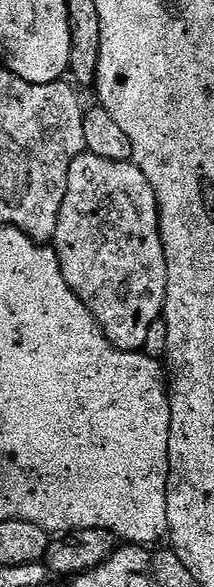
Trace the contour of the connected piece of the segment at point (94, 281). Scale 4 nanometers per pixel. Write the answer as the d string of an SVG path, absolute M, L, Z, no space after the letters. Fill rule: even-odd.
M87 152L80 154L74 160L74 164L70 164L68 187L66 196L62 200L62 212L58 216L54 249L60 261L62 276L66 276L66 284L70 284L70 288L78 296L78 300L82 300L82 304L86 304L86 308L90 308L90 312L98 320L100 327L104 329L104 335L120 350L143 351L146 336L150 336L150 328L154 328L154 324L161 321L168 291L168 261L164 255L164 245L160 235L160 209L156 203L154 188L150 184L150 180L146 180L146 176L142 176L140 169L131 161L115 162Z

